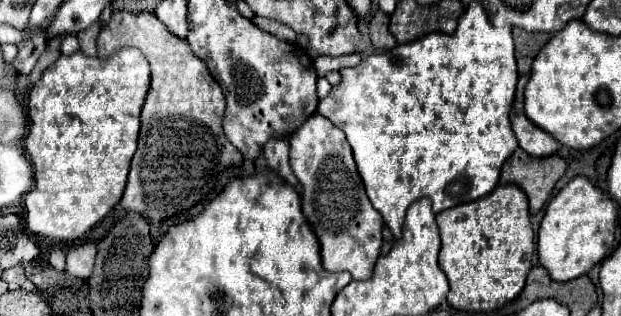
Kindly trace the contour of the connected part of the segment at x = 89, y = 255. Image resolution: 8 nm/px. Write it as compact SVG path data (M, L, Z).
M92 242L72 246L66 252L66 272L76 278L88 278L92 274L94 258L96 258L96 246Z

